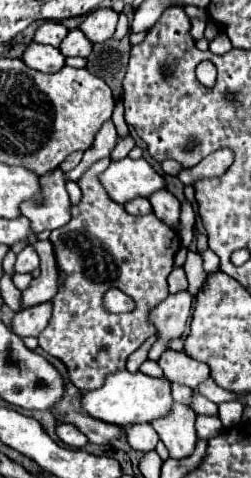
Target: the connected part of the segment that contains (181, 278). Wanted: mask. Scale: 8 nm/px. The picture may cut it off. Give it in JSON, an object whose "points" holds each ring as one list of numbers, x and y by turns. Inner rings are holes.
{"points":[[173,268,169,278,169,292,179,292,179,290,185,290,187,288,187,278,185,278,185,272,183,268]]}

